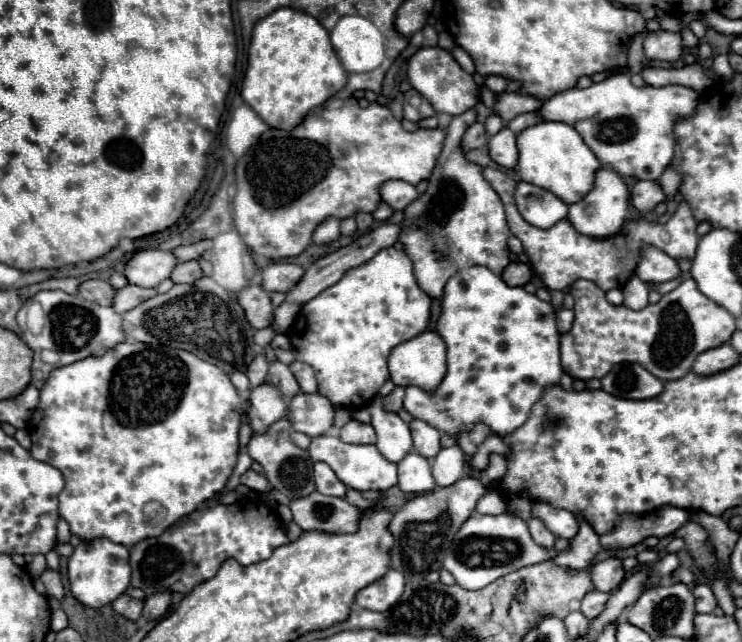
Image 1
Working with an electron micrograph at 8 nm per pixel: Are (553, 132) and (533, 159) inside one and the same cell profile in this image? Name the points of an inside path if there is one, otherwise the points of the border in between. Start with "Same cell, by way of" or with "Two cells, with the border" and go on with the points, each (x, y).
Same cell, by way of (551, 150)

